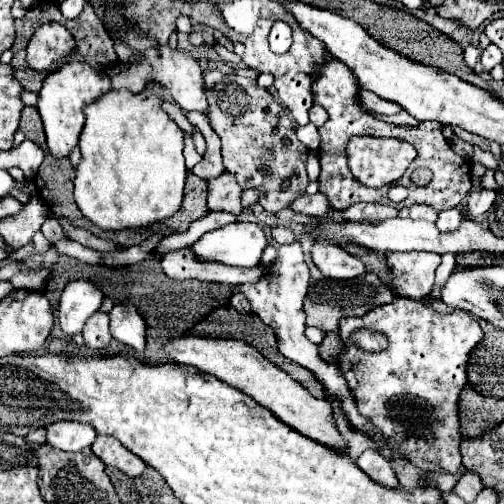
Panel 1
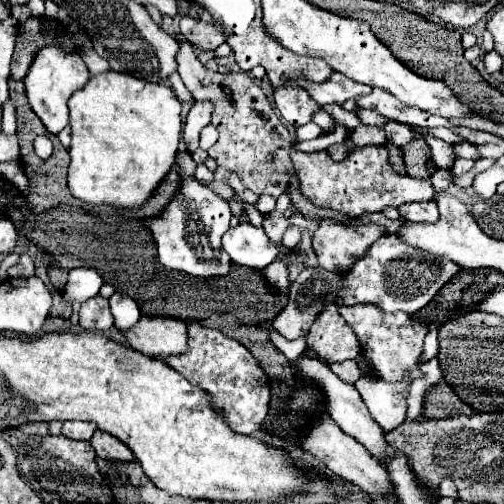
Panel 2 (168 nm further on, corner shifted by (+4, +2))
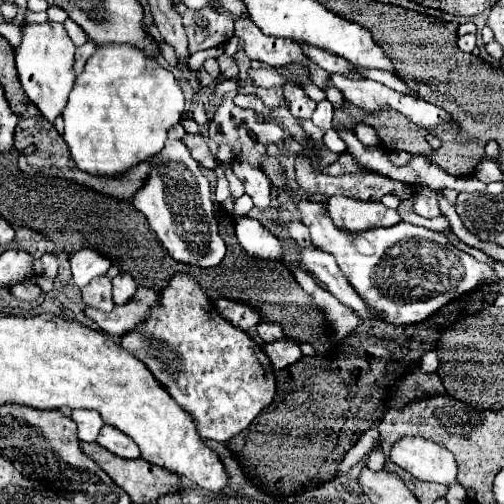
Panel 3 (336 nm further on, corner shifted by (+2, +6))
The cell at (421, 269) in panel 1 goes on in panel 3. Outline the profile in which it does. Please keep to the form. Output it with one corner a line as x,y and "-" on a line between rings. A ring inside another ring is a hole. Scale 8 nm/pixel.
303,200
299,202
301,222
311,232
311,242
331,252
337,266
361,296
367,306
373,306
385,314
391,324
415,324
429,318
447,302
459,300
473,292
479,284
499,280
497,274
487,266
477,262
473,256
459,252
453,244
441,244
441,234
413,226
409,222
399,222
391,228
373,228
361,234
345,234
333,226
325,204

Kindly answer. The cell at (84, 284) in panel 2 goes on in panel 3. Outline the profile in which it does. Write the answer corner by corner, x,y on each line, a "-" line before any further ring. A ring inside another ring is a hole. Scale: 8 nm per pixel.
79,250
71,256
71,272
73,272
73,282
79,286
79,288
85,288
93,278
99,278
99,276
105,276
111,262
97,254
95,250

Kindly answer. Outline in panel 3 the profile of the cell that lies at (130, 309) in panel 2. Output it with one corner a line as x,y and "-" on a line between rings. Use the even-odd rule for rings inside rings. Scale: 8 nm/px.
119,274
113,278
113,300
115,304
123,306
129,302
129,298
133,298
137,286
133,282
133,278
129,278
129,274

